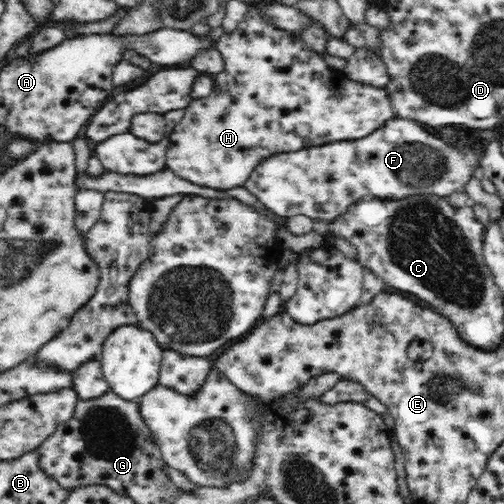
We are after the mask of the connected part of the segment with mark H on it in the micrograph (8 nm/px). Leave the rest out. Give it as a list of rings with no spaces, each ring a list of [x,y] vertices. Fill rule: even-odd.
[[[260,6],[254,8],[247,13],[247,16],[240,22],[240,26],[230,34],[223,34],[215,42],[214,48],[221,53],[224,60],[224,70],[216,74],[216,78],[212,82],[212,92],[204,98],[192,99],[192,102],[184,109],[184,118],[181,119],[174,131],[167,136],[169,139],[169,147],[166,153],[166,166],[176,176],[190,181],[192,184],[216,189],[219,191],[230,190],[243,184],[250,178],[252,171],[260,164],[263,159],[269,155],[284,153],[287,151],[302,150],[304,147],[322,146],[324,143],[348,141],[361,139],[367,135],[371,135],[378,128],[385,126],[390,119],[398,118],[396,111],[392,108],[388,93],[385,89],[362,84],[358,81],[350,81],[346,74],[341,70],[334,70],[325,64],[323,56],[313,54],[301,44],[300,41],[292,41],[292,37],[288,35],[288,31],[273,28],[267,23],[267,16],[263,15]]]

